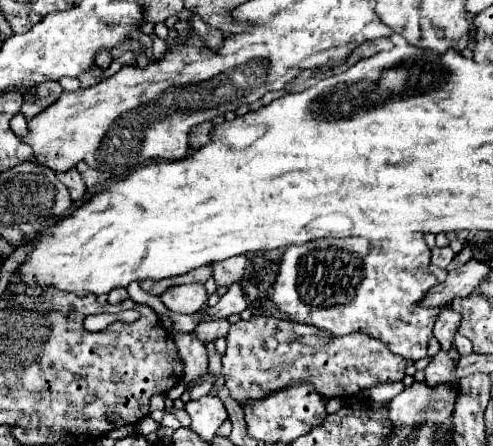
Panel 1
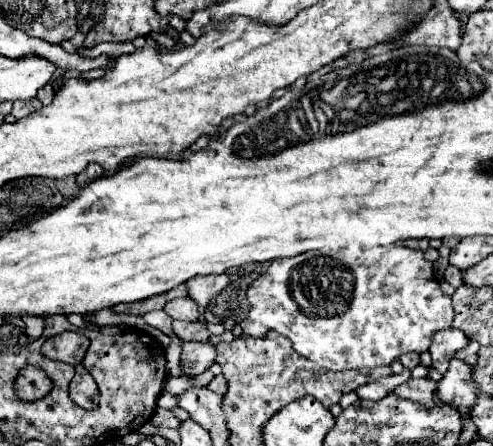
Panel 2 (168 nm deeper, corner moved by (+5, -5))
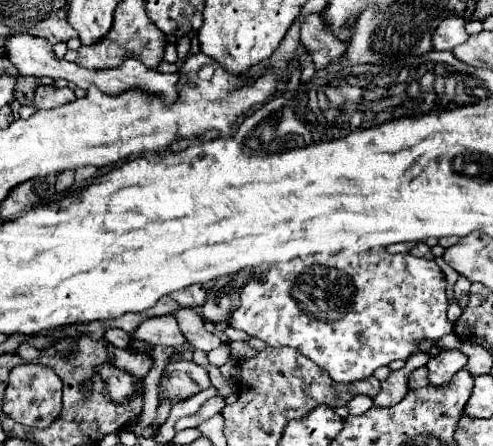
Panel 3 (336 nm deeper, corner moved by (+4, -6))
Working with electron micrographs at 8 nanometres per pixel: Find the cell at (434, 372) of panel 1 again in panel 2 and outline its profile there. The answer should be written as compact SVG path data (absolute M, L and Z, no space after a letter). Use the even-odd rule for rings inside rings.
M453 358L437 384L437 394L441 402L455 404L457 408L473 408L477 404L477 384L471 378L471 366Z

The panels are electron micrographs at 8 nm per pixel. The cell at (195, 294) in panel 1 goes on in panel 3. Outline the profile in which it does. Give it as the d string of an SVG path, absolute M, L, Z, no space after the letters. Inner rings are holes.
M178 309L174 317L180 325L180 331L194 345L194 349L202 349L208 353L220 345L220 337L206 331L204 319L196 309Z

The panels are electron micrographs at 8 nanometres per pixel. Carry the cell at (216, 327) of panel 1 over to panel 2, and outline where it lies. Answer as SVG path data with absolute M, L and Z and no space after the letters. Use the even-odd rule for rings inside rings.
M183 342L181 368L187 376L205 372L215 362L215 346L205 342Z

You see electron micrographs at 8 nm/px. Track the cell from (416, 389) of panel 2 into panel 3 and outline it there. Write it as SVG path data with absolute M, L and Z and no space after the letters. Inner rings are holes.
M420 367L410 375L410 381L408 381L410 389L422 389L422 387L428 387L428 385L430 385L430 381L428 381L426 367Z

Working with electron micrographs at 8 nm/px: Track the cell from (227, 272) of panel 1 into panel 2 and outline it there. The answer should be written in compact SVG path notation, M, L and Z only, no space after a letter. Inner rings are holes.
M227 274L219 276L195 276L187 282L187 296L205 308L225 286L229 284Z

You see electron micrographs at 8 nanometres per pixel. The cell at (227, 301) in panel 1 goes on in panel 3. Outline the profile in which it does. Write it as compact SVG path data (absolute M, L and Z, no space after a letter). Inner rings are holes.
M162 315L162 317L152 317L146 319L138 331L134 333L136 339L146 341L150 345L184 345L186 337L180 333L178 323L174 319L174 315Z

